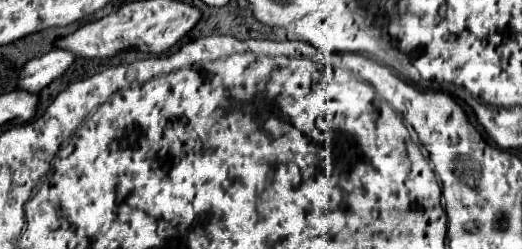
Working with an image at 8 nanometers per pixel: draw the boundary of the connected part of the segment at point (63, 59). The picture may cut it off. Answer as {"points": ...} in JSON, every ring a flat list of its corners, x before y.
{"points":[[54,49,42,57,28,61,18,77,18,87,26,91,40,91,54,79,62,77,66,69,76,61,76,55,66,49]]}

